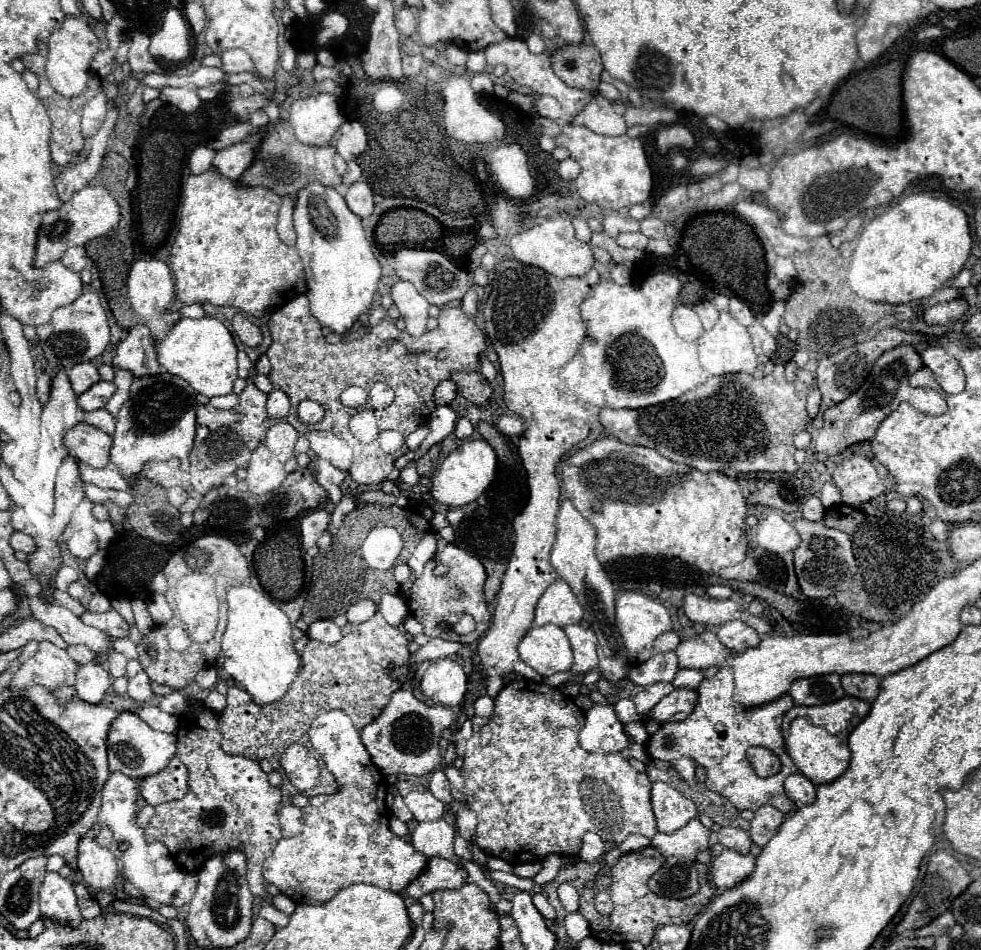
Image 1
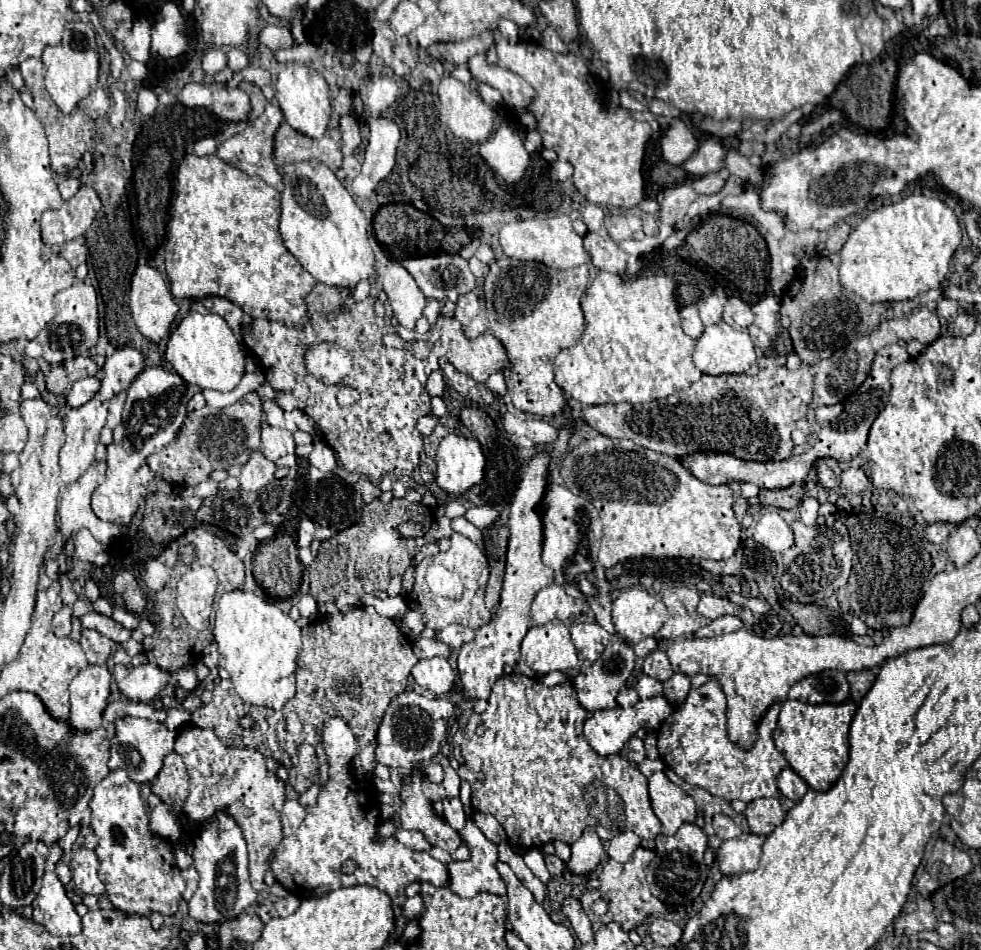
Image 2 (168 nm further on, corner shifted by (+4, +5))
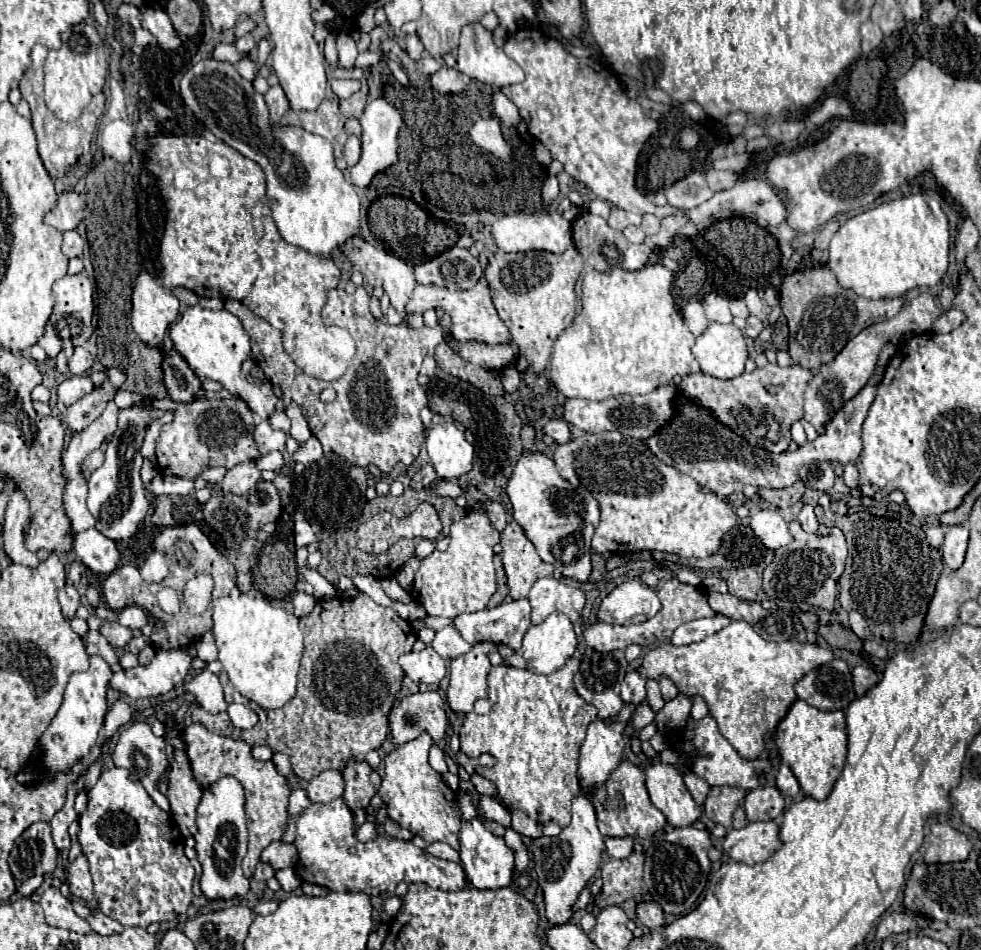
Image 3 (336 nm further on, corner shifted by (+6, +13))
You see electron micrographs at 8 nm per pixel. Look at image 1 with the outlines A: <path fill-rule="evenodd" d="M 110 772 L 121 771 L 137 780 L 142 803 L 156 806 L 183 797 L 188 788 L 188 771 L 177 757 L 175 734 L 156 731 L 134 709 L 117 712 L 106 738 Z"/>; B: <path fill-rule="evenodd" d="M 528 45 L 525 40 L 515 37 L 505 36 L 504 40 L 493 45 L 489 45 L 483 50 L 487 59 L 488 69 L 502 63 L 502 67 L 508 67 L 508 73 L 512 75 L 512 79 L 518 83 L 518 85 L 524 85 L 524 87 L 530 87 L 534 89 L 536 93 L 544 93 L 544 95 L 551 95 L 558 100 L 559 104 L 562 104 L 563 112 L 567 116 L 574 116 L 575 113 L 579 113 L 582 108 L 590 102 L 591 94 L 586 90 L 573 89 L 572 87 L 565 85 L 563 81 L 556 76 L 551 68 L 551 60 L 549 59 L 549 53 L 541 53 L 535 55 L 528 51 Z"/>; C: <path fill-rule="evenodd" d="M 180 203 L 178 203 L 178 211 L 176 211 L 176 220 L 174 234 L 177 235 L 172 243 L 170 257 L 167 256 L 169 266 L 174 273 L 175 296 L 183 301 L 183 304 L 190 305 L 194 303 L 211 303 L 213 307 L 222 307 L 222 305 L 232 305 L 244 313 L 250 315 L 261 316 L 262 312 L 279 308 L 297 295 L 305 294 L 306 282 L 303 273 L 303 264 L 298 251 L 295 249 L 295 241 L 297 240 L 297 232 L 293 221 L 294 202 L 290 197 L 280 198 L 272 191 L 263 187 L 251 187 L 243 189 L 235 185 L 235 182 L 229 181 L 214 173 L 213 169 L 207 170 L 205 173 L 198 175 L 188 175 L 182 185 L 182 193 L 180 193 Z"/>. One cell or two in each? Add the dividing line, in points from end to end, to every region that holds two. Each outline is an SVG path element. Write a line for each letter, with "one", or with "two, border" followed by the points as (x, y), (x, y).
A: two, border (176, 754), (169, 759), (163, 768), (151, 774), (141, 776), (137, 780)
B: one
C: two, border (281, 198), (276, 215), (275, 230), (278, 237), (285, 244), (294, 246)

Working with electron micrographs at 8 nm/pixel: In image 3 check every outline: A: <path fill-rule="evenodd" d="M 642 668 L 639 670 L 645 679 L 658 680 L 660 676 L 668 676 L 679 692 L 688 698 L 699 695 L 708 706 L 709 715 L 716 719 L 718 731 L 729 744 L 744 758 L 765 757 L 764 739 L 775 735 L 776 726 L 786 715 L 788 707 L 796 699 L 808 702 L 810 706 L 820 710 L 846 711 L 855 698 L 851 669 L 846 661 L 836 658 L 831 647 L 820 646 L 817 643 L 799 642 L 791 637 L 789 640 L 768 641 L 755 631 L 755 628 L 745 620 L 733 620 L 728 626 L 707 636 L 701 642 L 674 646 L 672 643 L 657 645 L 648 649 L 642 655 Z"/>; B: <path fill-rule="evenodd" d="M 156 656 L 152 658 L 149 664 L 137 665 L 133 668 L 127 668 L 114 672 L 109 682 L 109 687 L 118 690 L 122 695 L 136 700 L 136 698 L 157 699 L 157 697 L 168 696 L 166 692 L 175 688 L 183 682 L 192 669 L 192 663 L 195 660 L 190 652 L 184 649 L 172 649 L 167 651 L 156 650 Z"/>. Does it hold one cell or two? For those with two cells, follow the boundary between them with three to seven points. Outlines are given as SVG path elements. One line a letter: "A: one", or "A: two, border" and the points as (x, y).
A: two, border (833, 659), (808, 671), (793, 686), (797, 698)
B: one

